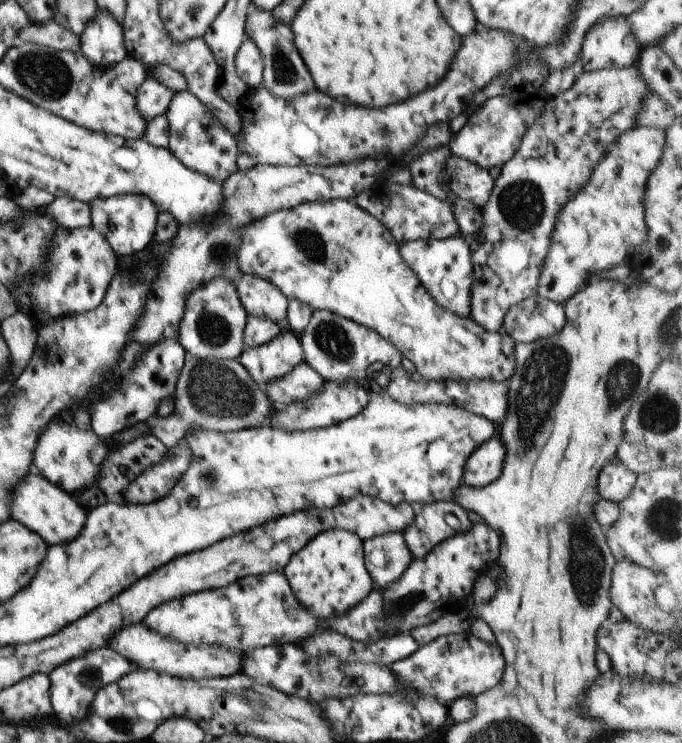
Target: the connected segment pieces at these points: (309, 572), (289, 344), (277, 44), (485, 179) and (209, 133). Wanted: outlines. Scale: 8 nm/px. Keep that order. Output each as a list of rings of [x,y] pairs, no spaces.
[[[327,530],[315,536],[284,567],[294,598],[316,618],[342,616],[372,592],[373,580],[365,565],[363,540],[347,530]]]
[[[290,331],[278,334],[264,346],[245,348],[238,360],[250,376],[265,387],[302,364],[304,354],[299,335]]]
[[[251,7],[246,19],[246,34],[248,39],[253,40],[264,58],[264,72],[262,86],[274,96],[274,98],[296,98],[306,92],[316,90],[315,82],[304,60],[298,52],[294,42],[291,27],[280,24],[274,14],[269,10]]]
[[[451,154],[446,160],[445,170],[450,176],[450,186],[446,188],[448,192],[472,202],[478,209],[484,208],[495,180],[488,173],[489,169]]]
[[[189,90],[175,92],[165,114],[168,118],[168,132],[170,132],[168,148],[186,168],[190,168],[194,172],[202,172],[208,178],[216,178],[220,182],[224,182],[238,171],[236,160],[241,153],[238,150],[236,136],[230,134],[218,122],[218,118],[212,114],[212,110],[198,100],[197,96],[194,96]]]

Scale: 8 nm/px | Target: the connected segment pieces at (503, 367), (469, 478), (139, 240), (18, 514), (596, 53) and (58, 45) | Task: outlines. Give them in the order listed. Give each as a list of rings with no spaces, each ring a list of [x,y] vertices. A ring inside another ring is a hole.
[[[351,199],[302,203],[290,210],[272,214],[240,228],[238,266],[244,275],[269,280],[288,299],[301,300],[312,309],[330,312],[375,330],[406,356],[428,380],[468,380],[486,378],[506,382],[516,368],[516,342],[508,334],[488,332],[475,320],[462,318],[442,306],[426,292],[418,276],[400,258],[400,243],[368,211]]]
[[[494,436],[482,443],[466,462],[462,482],[473,488],[482,488],[500,476],[504,464],[504,446]]]
[[[116,194],[90,203],[91,226],[107,240],[117,256],[132,256],[152,243],[159,213],[154,202],[142,194]]]
[[[35,470],[16,484],[14,498],[10,504],[12,504],[10,519],[34,531],[42,537],[42,540],[45,540],[48,546],[76,540],[86,524],[87,510],[70,493],[54,486]]]
[[[612,16],[608,20],[594,24],[594,28],[590,28],[590,32],[584,34],[584,42],[582,42],[582,50],[580,50],[580,58],[570,64],[568,68],[562,68],[560,72],[560,84],[558,84],[558,74],[554,70],[546,78],[544,82],[544,90],[547,94],[560,94],[564,92],[564,88],[568,90],[582,73],[588,73],[596,70],[610,68],[628,68],[632,64],[636,64],[642,46],[634,36],[629,21],[625,16]]]
[[[53,20],[32,23],[32,26],[18,32],[17,43],[36,43],[61,51],[81,52],[79,36],[68,32]]]

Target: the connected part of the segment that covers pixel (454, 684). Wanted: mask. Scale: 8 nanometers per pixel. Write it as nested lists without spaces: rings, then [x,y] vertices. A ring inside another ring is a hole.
[[[469,630],[462,635],[438,637],[390,666],[400,686],[406,688],[410,695],[434,698],[446,707],[458,697],[475,697],[494,688],[502,680],[505,668],[506,661],[499,644],[482,642],[474,638]]]

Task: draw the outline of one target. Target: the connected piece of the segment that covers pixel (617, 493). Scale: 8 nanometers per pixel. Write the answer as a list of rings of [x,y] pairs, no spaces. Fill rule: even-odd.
[[[608,462],[602,468],[598,478],[598,496],[610,502],[620,503],[626,498],[637,480],[637,474],[630,472],[626,466]]]

